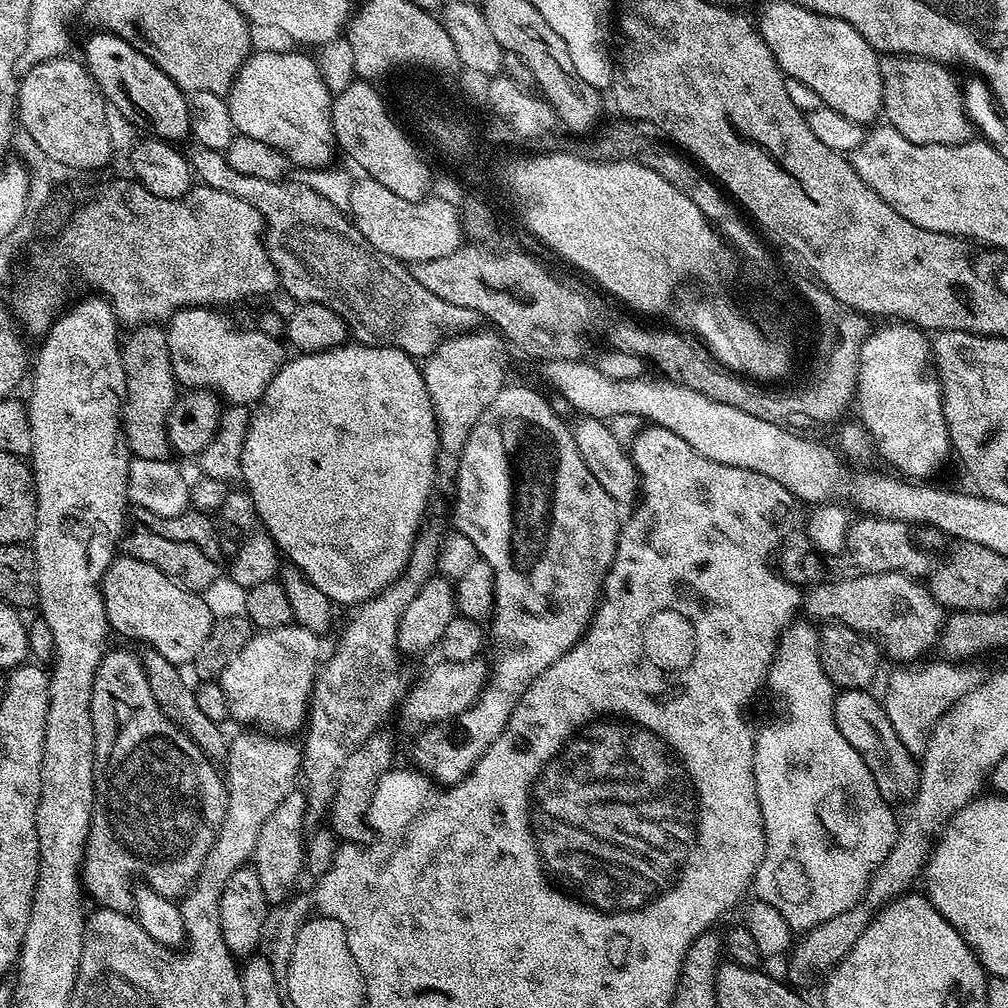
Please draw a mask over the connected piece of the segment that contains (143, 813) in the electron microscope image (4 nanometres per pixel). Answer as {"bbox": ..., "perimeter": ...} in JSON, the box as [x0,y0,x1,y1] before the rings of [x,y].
{"bbox":[82,652,228,913],"perimeter":[[[105,652],[102,662],[98,666],[98,674],[94,678],[94,690],[92,691],[92,721],[94,722],[94,734],[96,735],[96,805],[92,811],[92,825],[88,835],[88,845],[84,851],[84,866],[82,869],[82,883],[84,891],[92,896],[101,908],[109,908],[115,912],[131,913],[134,908],[134,884],[128,880],[112,880],[112,860],[132,860],[136,856],[136,868],[147,887],[152,888],[158,894],[169,898],[183,897],[195,885],[200,871],[204,869],[204,860],[208,857],[208,851],[216,841],[216,835],[220,832],[220,823],[228,813],[228,789],[225,781],[216,773],[217,766],[209,756],[197,746],[190,737],[178,726],[166,718],[166,714],[155,701],[154,694],[150,690],[150,682],[144,672],[143,662],[139,655],[132,652]]]}

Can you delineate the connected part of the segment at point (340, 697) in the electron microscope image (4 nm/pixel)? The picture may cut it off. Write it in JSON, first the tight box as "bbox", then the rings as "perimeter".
{"bbox":[302,524,445,829],"perimeter":[[[434,524],[416,537],[402,574],[377,596],[355,609],[356,617],[345,626],[340,645],[316,673],[306,721],[308,734],[302,742],[302,780],[308,783],[305,829],[315,829],[321,823],[319,820],[329,815],[342,766],[346,766],[346,760],[364,745],[366,738],[376,733],[391,712],[393,715],[401,699],[402,653],[398,648],[398,628],[402,614],[406,614],[406,606],[410,606],[418,590],[439,573],[438,558],[445,535],[445,529]]]}

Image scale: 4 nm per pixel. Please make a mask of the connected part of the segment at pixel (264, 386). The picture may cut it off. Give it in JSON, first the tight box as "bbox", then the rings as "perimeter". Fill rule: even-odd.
{"bbox":[167,306,285,405],"perimeter":[[[212,306],[182,308],[179,312],[172,313],[167,321],[168,353],[176,375],[176,383],[188,390],[209,389],[223,397],[228,404],[255,405],[266,394],[274,374],[278,374],[278,370],[284,365],[285,345],[270,334],[261,332],[256,326],[232,328],[231,322],[220,312],[223,311]]]}

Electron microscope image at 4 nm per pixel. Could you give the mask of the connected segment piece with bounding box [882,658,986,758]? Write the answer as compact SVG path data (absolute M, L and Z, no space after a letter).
M935 658L929 664L925 662L908 662L900 668L888 680L888 689L882 695L882 703L886 712L886 717L890 720L890 725L894 726L894 731L898 734L898 741L906 746L910 754L915 758L923 757L928 749L928 743L932 737L932 732L936 724L946 713L953 708L959 700L966 694L973 692L979 684L986 679L986 672L979 668L976 662L953 662L943 658Z

